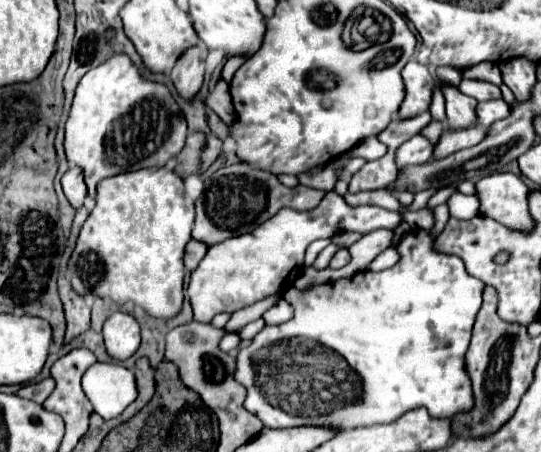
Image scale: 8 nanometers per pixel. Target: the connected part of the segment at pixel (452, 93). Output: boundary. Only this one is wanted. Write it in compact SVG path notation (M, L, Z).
M440 84L448 108L448 128L468 128L476 122L476 100L462 94L456 86Z

